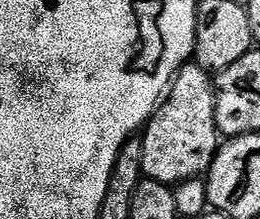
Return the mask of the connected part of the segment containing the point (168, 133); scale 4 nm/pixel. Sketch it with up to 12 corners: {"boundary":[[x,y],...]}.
{"boundary":[[186,63],[140,136],[144,178],[208,172],[219,146],[210,72]]}

